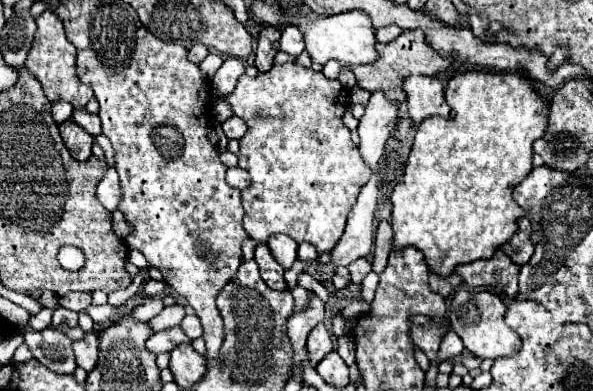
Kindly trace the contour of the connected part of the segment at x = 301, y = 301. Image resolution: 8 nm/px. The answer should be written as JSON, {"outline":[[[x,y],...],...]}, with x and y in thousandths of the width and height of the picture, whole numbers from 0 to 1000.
{"outline":[[[499,729],[496,739],[489,739],[489,749],[496,760],[496,801],[519,785],[519,775],[523,775],[523,739],[513,739],[513,734]]]}

